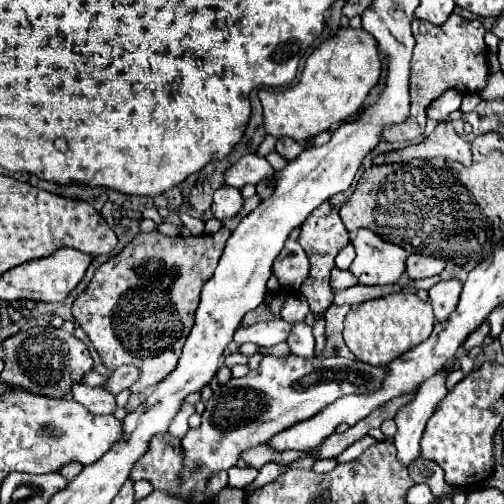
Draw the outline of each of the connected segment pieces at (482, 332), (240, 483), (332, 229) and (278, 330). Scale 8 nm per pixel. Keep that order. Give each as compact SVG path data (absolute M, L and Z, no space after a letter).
M484 322L484 324L480 324L466 340L464 340L464 344L462 344L462 350L472 350L474 346L480 346L482 342L484 342L484 338L486 338L486 334L488 334L488 328L490 328L490 324L488 322Z
M234 466L234 468L228 470L228 476L230 476L228 486L244 488L244 486L248 486L256 478L256 474L258 474L256 468L238 468L238 466Z
M324 202L324 206L320 206L320 210L316 210L316 214L308 216L308 222L304 222L300 226L300 238L298 238L300 246L304 248L304 252L308 254L310 260L310 276L304 282L304 286L300 288L301 294L307 299L310 311L318 318L316 326L314 326L314 338L316 338L316 356L320 356L322 348L324 348L324 315L328 306L332 304L334 292L330 288L330 272L336 266L334 258L338 256L338 252L350 244L350 236L348 230L344 228L344 224L340 222L338 216L338 208Z
M276 318L272 322L258 322L250 328L242 328L234 334L234 342L254 342L258 346L274 346L278 342L284 342L288 338L288 332L292 330L292 324L284 322L282 318Z

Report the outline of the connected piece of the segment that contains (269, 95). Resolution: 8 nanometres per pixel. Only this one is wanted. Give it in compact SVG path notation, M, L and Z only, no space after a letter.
M340 28L336 36L318 46L306 60L302 78L288 90L260 90L264 108L264 130L274 138L292 138L304 144L320 132L342 124L360 112L366 96L380 80L380 54L368 32Z

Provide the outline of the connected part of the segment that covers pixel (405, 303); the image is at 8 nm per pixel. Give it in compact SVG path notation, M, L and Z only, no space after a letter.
M394 292L350 308L344 320L344 342L356 360L372 366L386 366L400 354L422 344L432 334L434 324L436 318L430 302L420 300L412 292Z

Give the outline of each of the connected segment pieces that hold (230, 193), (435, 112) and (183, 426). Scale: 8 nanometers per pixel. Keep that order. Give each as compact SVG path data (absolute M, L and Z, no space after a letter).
M220 186L216 192L214 192L214 202L212 202L212 214L214 218L218 220L226 220L226 218L232 218L240 212L244 204L244 198L240 196L240 190L238 188L232 188L232 186Z
M448 90L438 100L434 100L432 106L428 106L426 116L432 120L448 120L448 116L454 110L458 110L460 104L462 104L462 94L456 90Z
M184 402L182 408L180 408L180 412L178 412L178 416L174 418L174 422L172 422L170 430L168 430L174 438L184 438L184 434L186 434L188 428L190 428L190 426L188 426L190 414L194 414L194 406L188 404L188 402Z

